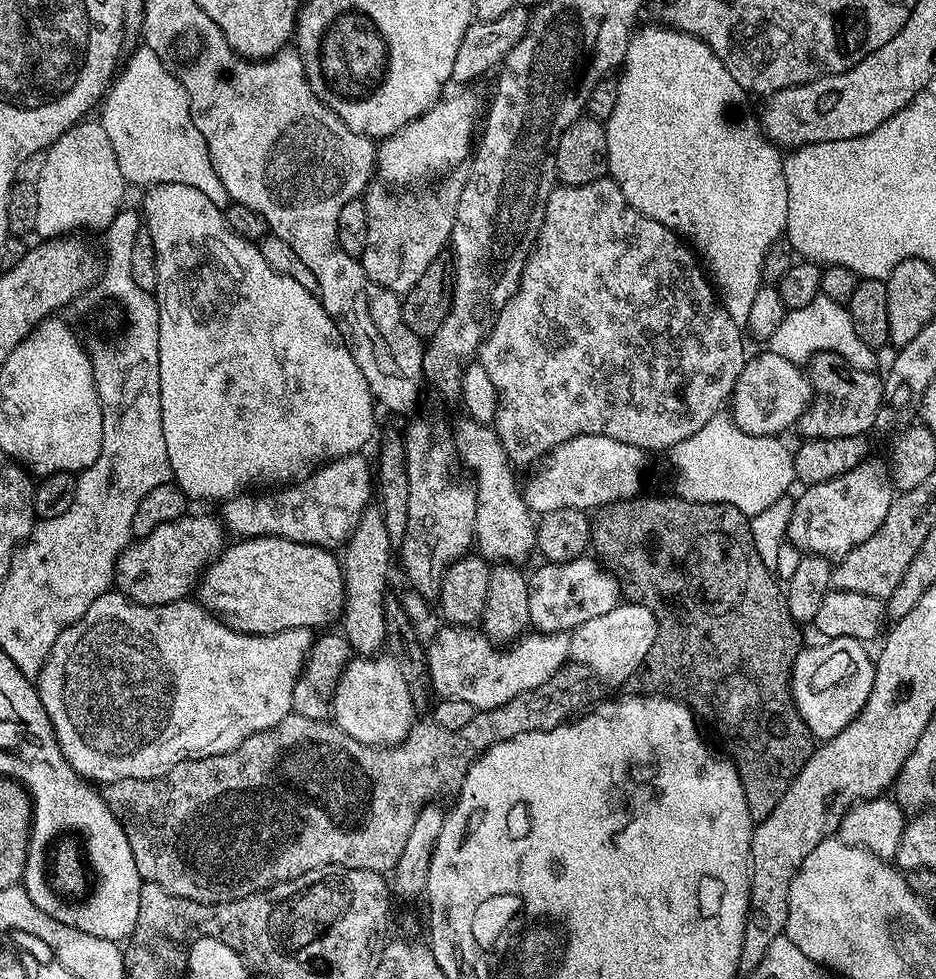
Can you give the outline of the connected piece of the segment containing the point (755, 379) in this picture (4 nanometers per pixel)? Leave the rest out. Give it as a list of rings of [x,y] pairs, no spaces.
[[[764,350],[745,363],[730,397],[730,415],[736,425],[748,434],[779,437],[784,434],[780,432],[799,421],[813,399],[812,384],[805,369],[792,360]]]

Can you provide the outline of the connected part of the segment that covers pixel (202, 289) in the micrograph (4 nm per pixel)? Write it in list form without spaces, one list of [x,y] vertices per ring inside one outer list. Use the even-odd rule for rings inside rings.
[[[154,184],[147,189],[148,192],[144,196],[144,208],[142,207],[142,220],[146,225],[146,230],[150,234],[150,238],[154,242],[154,250],[156,251],[156,265],[158,266],[158,286],[155,290],[156,305],[160,311],[160,333],[158,334],[158,358],[160,359],[160,405],[162,406],[162,434],[166,437],[166,454],[170,458],[170,466],[172,467],[172,480],[179,486],[182,491],[187,494],[189,501],[196,500],[217,500],[223,502],[232,499],[247,484],[272,484],[268,486],[284,486],[289,482],[299,482],[306,476],[311,476],[317,468],[327,464],[329,461],[337,460],[340,456],[350,456],[364,450],[368,444],[368,439],[372,436],[372,431],[376,428],[376,412],[372,409],[374,405],[374,397],[370,386],[366,382],[366,378],[362,374],[362,370],[358,370],[358,362],[354,362],[352,350],[348,347],[337,323],[329,316],[324,305],[313,293],[307,292],[302,286],[298,286],[298,282],[294,282],[294,278],[286,278],[282,274],[278,274],[278,270],[274,270],[270,266],[266,266],[266,258],[262,258],[259,247],[253,241],[244,240],[234,232],[228,221],[225,220],[225,213],[222,211],[221,205],[210,202],[210,198],[206,194],[202,194],[202,190],[198,190],[194,186],[182,186],[181,184]]]

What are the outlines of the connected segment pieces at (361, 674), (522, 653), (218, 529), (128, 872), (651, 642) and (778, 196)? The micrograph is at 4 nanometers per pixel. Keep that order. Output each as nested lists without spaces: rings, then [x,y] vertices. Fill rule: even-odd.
[[[373,654],[367,658],[353,659],[344,669],[336,687],[336,698],[332,702],[334,723],[350,734],[350,738],[363,744],[403,745],[418,716],[412,705],[413,685],[403,676],[399,661],[384,655]]]
[[[444,626],[444,629],[441,630],[440,633],[437,634],[436,637],[433,638],[432,641],[426,644],[426,655],[427,655],[427,679],[432,679],[432,688],[437,693],[435,694],[437,697],[449,700],[450,698],[459,698],[461,702],[470,702],[470,706],[474,706],[477,710],[483,710],[486,708],[497,708],[498,706],[502,706],[502,702],[510,702],[510,698],[518,698],[518,694],[522,694],[526,690],[530,690],[531,688],[537,688],[538,686],[542,686],[542,682],[546,678],[546,671],[544,672],[544,640],[546,640],[545,633],[538,632],[535,630],[529,631],[527,634],[523,635],[519,640],[518,644],[524,648],[532,648],[532,652],[527,652],[524,648],[516,648],[513,652],[504,652],[508,650],[501,650],[497,647],[496,644],[492,642],[484,634],[483,631],[477,630],[472,626]]]
[[[185,514],[174,522],[166,522],[166,526],[158,526],[145,540],[129,543],[120,556],[114,577],[115,587],[119,595],[127,596],[134,604],[144,604],[148,608],[157,608],[159,604],[175,604],[185,599],[188,591],[197,587],[202,574],[218,559],[226,547],[226,529],[219,519],[212,516],[192,516]]]
[[[80,776],[76,779],[76,808],[32,808],[32,830],[28,834],[28,853],[26,854],[22,887],[24,893],[30,898],[30,902],[34,902],[36,909],[50,914],[50,918],[54,918],[71,928],[82,930],[86,934],[94,934],[98,938],[120,942],[132,935],[134,926],[138,922],[138,898],[140,897],[142,881],[124,828],[118,822],[116,815],[110,810],[110,806],[104,800],[103,795],[99,791],[95,792],[92,788],[95,787],[83,776]]]
[[[631,602],[621,603],[609,613],[573,629],[570,638],[572,658],[587,665],[603,683],[618,686],[641,669],[646,654],[656,644],[658,629],[657,617],[648,607]]]
[[[655,27],[644,28],[641,32],[640,29],[633,31],[632,39],[629,40],[627,48],[622,52],[624,73],[619,73],[618,76],[620,82],[618,102],[614,106],[614,114],[606,122],[608,172],[611,179],[615,180],[616,185],[622,190],[622,194],[626,194],[629,202],[642,215],[654,218],[654,222],[662,222],[662,226],[671,228],[699,253],[702,260],[702,255],[704,255],[703,263],[718,289],[718,299],[721,304],[746,306],[750,302],[754,302],[754,294],[758,294],[758,290],[762,287],[762,266],[770,246],[775,240],[779,240],[785,235],[788,227],[788,191],[786,190],[782,152],[764,135],[757,117],[756,120],[752,117],[752,112],[748,109],[749,93],[745,92],[742,86],[738,86],[738,82],[734,82],[734,78],[730,78],[730,70],[726,70],[726,66],[722,66],[722,62],[709,50],[707,44],[704,44],[696,36],[677,32],[674,28]]]

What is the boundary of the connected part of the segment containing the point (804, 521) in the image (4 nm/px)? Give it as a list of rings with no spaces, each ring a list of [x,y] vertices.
[[[865,458],[861,464],[854,466],[838,478],[805,487],[804,493],[795,497],[787,539],[802,553],[822,556],[831,562],[841,560],[843,556],[850,554],[854,546],[866,542],[866,538],[870,538],[870,534],[874,534],[878,526],[882,526],[882,518],[886,518],[894,499],[894,484],[890,479],[889,465],[885,461],[883,464],[880,460],[872,459]]]

